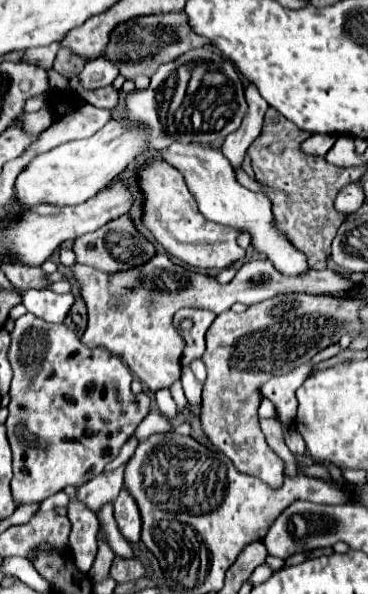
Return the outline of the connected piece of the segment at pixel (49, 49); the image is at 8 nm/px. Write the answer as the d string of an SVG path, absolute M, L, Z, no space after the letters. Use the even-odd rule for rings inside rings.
M53 42L51 46L45 46L45 48L27 48L27 52L25 52L25 56L21 60L37 64L37 66L47 70L47 68L51 68L57 50L59 50L59 42Z

